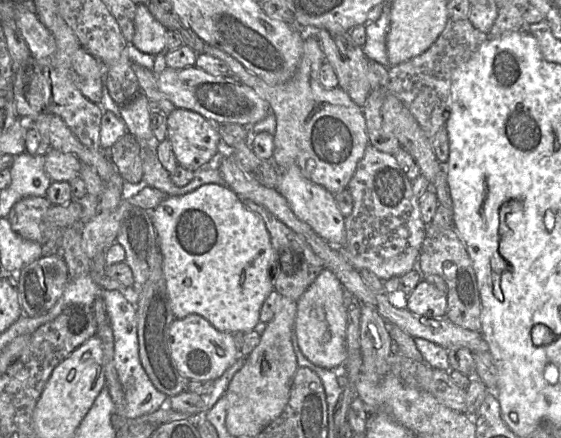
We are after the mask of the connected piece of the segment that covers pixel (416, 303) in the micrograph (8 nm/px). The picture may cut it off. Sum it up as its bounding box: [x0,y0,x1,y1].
[405,279,447,317]

